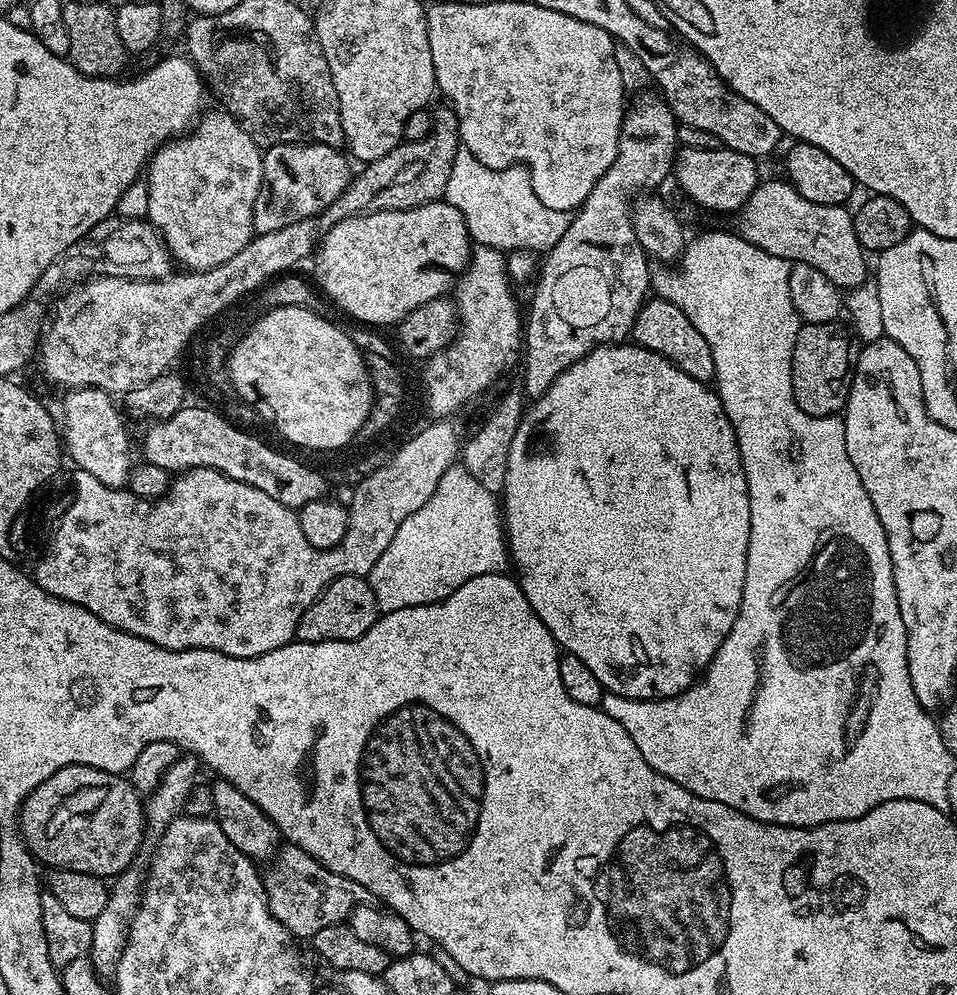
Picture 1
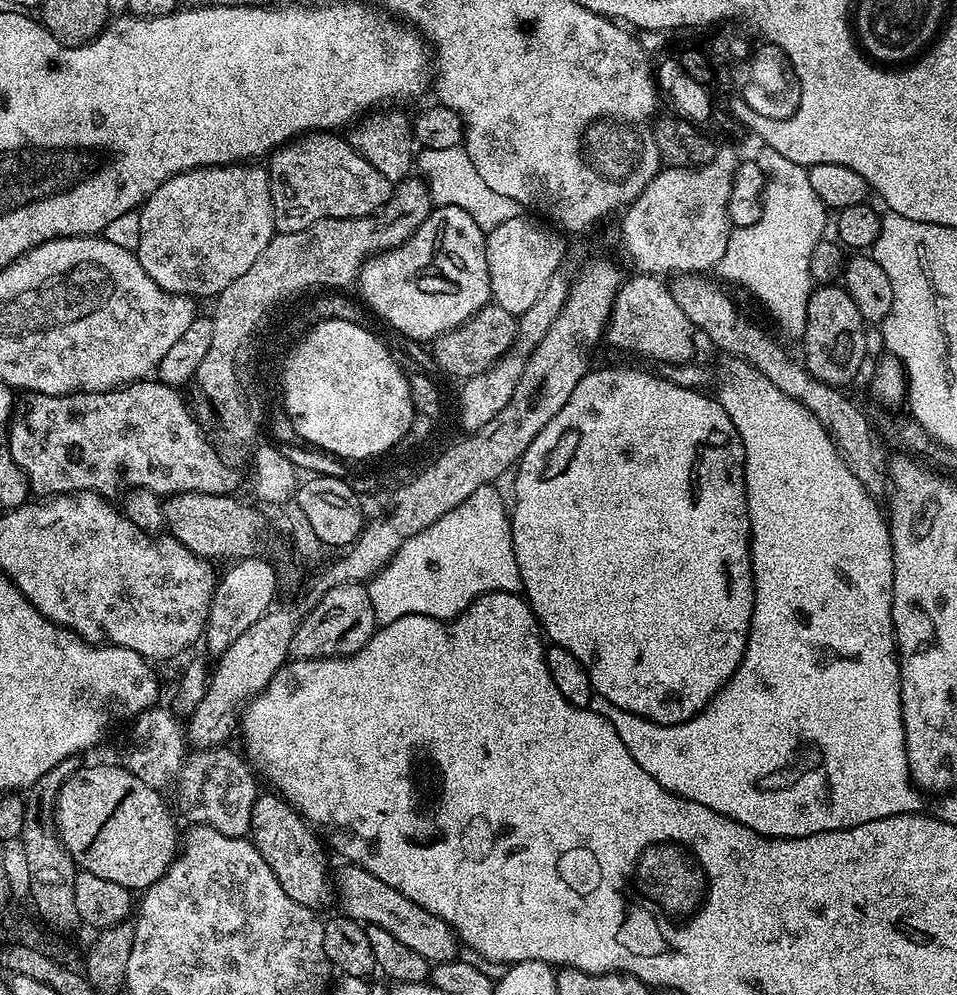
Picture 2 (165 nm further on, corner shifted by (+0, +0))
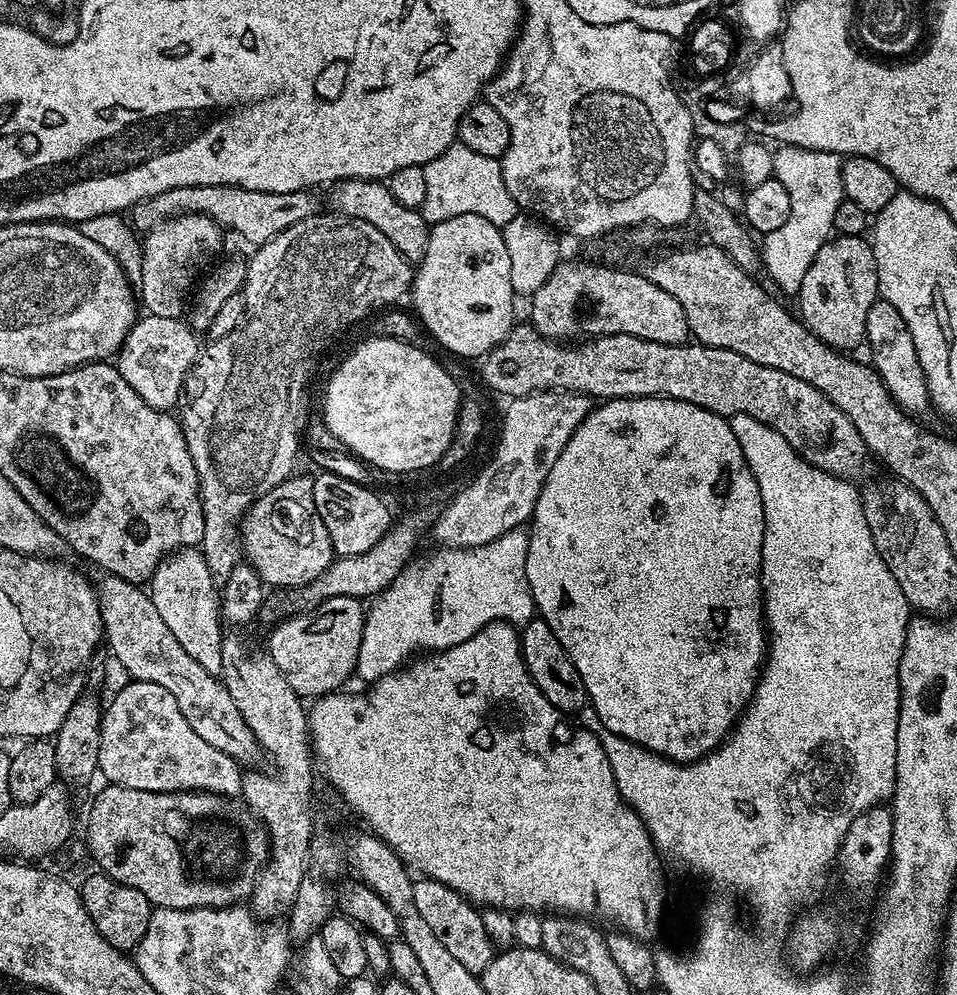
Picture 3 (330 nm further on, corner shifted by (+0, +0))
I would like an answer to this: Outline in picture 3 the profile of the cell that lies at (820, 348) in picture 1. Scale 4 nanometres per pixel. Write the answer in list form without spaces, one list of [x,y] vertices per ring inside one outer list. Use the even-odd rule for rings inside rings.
[[[864,236],[829,238],[806,272],[798,293],[798,316],[819,340],[837,350],[852,350],[865,343],[866,314],[880,296],[878,266],[872,245]]]

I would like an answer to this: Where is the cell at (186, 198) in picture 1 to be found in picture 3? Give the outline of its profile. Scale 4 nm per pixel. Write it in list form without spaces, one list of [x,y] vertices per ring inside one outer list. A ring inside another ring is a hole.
[[[197,212],[172,216],[149,230],[142,240],[142,278],[138,281],[138,300],[143,311],[150,316],[181,319],[198,281],[217,259],[215,256],[223,250],[224,236],[226,237],[225,229],[209,216]]]

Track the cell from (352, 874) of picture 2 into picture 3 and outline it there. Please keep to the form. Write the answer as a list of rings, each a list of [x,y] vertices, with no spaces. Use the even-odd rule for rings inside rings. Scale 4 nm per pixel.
[[[420,878],[415,881],[415,893],[418,913],[423,921],[434,930],[434,935],[446,946],[453,957],[466,966],[466,970],[479,974],[490,966],[494,955],[492,940],[488,937],[488,928],[480,917],[481,909],[450,886],[437,880]]]

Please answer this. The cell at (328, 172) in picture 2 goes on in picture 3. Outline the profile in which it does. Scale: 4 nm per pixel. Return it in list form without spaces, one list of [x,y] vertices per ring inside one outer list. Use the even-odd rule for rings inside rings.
[[[342,180],[331,185],[330,192],[333,213],[370,222],[370,226],[382,230],[382,234],[394,242],[397,250],[408,259],[409,265],[419,265],[426,254],[430,225],[424,221],[420,211],[399,204],[394,194],[390,194],[387,183],[379,180]]]

